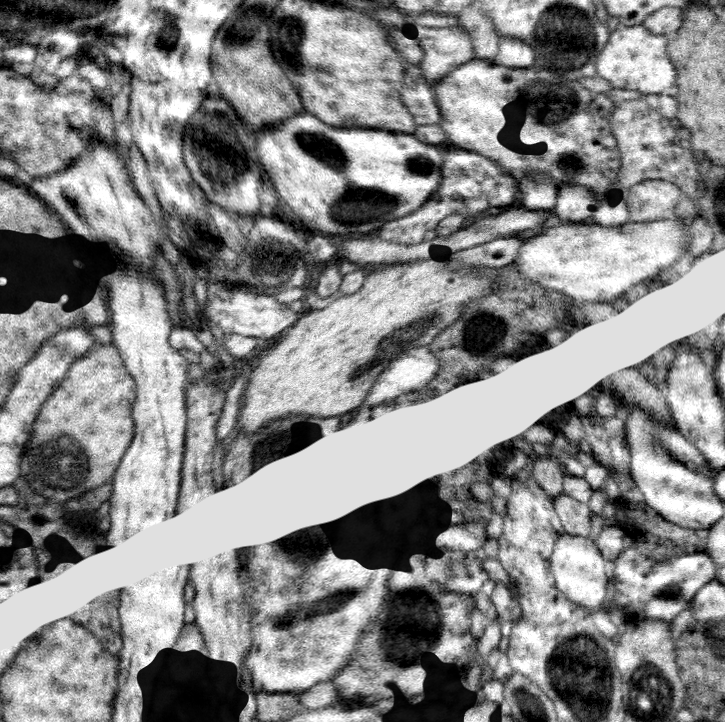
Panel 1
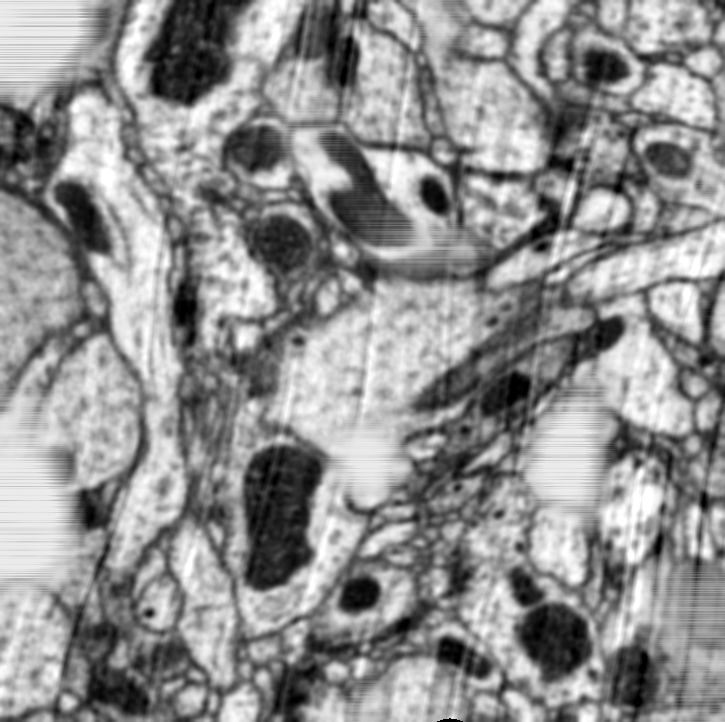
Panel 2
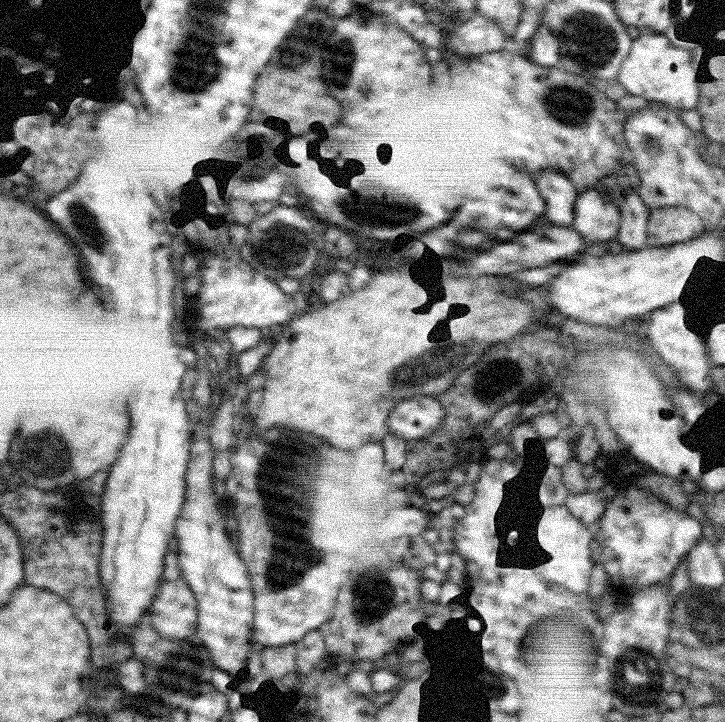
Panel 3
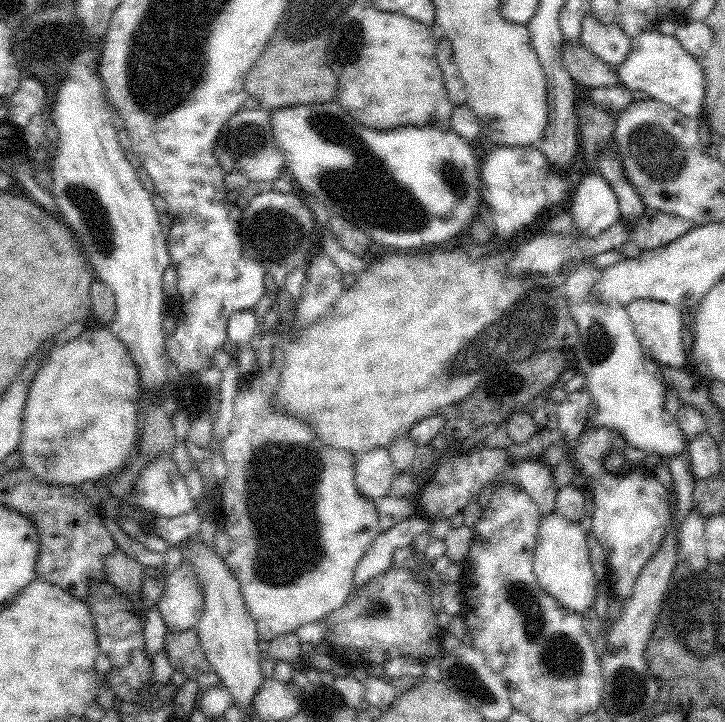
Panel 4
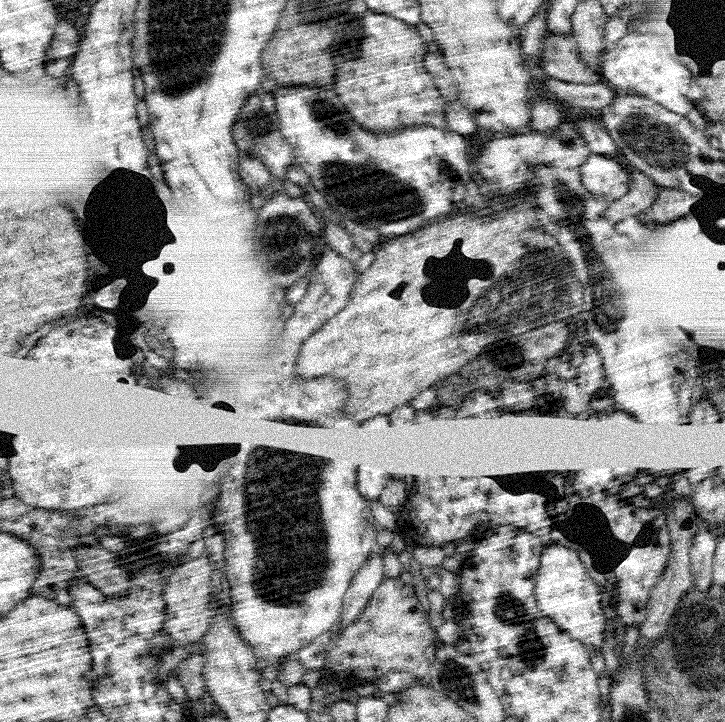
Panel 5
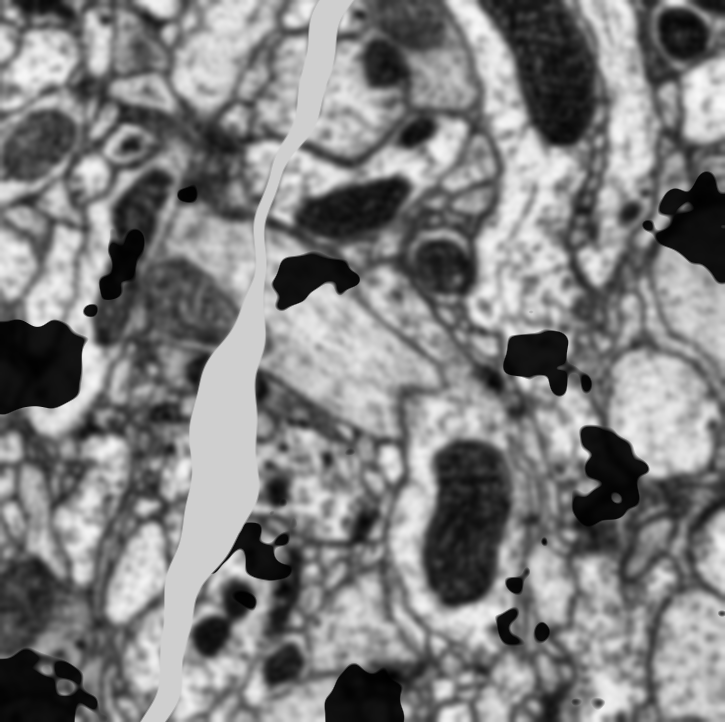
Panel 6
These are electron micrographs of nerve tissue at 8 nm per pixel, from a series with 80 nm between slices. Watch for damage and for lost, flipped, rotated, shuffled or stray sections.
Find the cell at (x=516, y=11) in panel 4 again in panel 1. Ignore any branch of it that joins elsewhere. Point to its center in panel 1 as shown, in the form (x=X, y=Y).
(x=447, y=48)

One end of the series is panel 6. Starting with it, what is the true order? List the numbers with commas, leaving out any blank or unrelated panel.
6, 5, 4, 2, 3, 1

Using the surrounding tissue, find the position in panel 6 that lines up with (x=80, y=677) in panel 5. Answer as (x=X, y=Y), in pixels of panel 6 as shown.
(x=661, y=678)

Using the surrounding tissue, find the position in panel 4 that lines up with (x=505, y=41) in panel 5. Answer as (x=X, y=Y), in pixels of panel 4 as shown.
(x=518, y=35)

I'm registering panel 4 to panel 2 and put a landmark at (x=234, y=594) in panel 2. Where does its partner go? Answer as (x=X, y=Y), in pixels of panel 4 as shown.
(x=247, y=594)

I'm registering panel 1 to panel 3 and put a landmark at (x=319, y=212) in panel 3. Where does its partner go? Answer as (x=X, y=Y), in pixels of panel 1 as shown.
(x=303, y=225)

